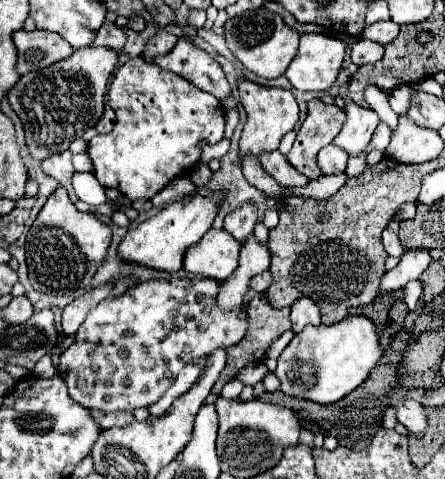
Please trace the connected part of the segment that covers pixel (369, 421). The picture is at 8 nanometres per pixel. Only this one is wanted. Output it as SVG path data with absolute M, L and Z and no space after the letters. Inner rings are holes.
M379 364L371 372L371 378L367 378L367 382L363 382L363 386L359 386L359 390L355 390L355 394L349 394L347 398L343 398L343 402L333 402L331 406L319 406L317 402L291 398L291 396L285 396L279 390L263 394L261 400L263 402L271 402L271 404L279 404L279 406L289 406L301 418L309 418L309 420L315 420L317 424L321 424L331 436L335 436L339 440L341 446L351 448L351 450L363 450L363 448L369 446L371 438L383 428L381 420L383 420L383 414L385 414L387 394L391 390L399 388L399 374L401 374L399 366Z

